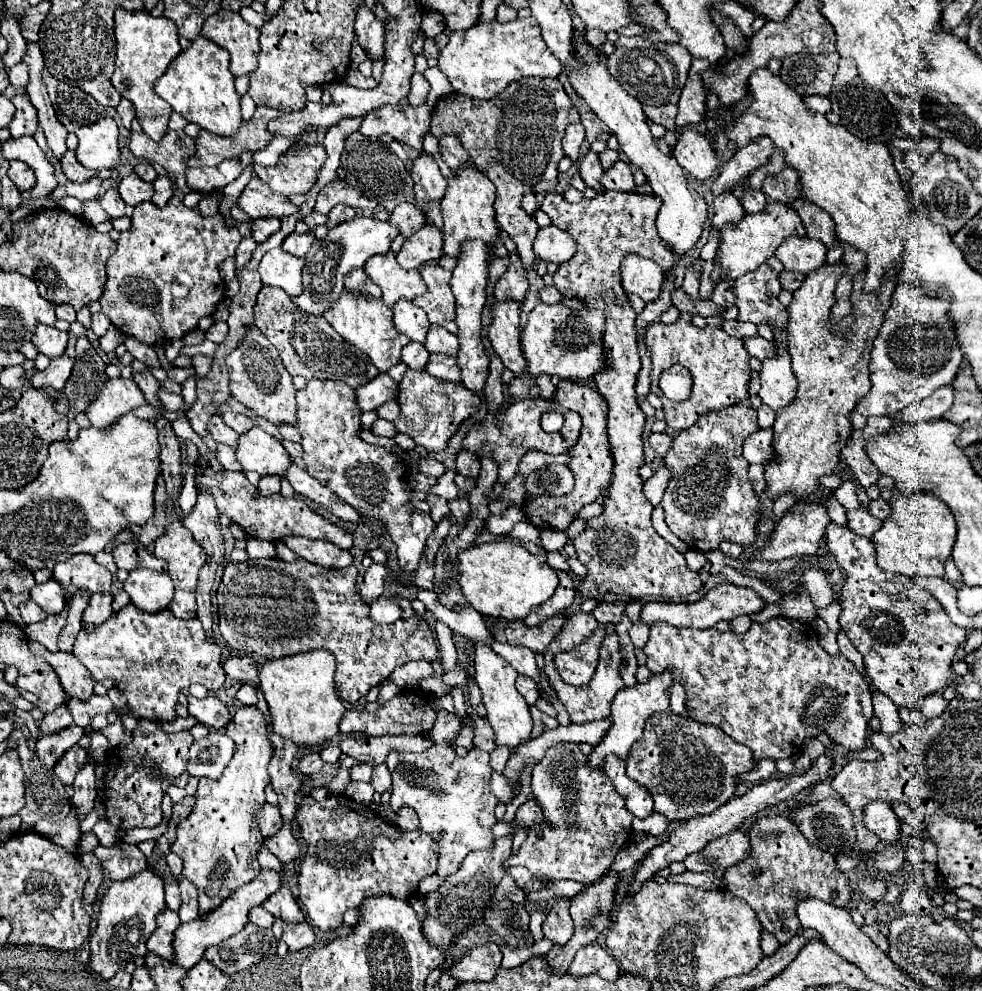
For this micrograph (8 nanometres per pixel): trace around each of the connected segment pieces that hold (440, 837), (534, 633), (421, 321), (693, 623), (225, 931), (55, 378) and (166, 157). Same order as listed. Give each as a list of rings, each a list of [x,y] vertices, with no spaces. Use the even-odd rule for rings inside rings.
[[[431,746],[423,754],[391,752],[385,760],[393,776],[393,794],[389,804],[371,802],[371,808],[383,814],[383,808],[397,812],[401,806],[411,806],[419,816],[419,830],[427,832],[439,844],[439,876],[457,872],[461,860],[471,850],[487,850],[493,846],[491,826],[497,822],[493,810],[495,794],[489,790],[489,754],[471,748],[465,758],[459,758],[451,746]]]
[[[559,612],[557,616],[551,616],[543,624],[527,626],[519,620],[511,620],[505,626],[505,638],[509,644],[527,646],[533,652],[545,652],[555,634],[561,630],[561,624],[565,624],[565,612]]]
[[[399,300],[399,304],[393,306],[393,322],[395,328],[413,342],[425,342],[425,334],[431,324],[427,314],[409,300]]]
[[[731,582],[719,584],[713,590],[709,590],[701,600],[697,602],[685,602],[685,604],[663,604],[663,602],[645,602],[641,610],[641,622],[647,626],[653,626],[655,622],[667,622],[673,626],[691,626],[691,628],[713,628],[719,620],[733,620],[741,614],[753,614],[763,608],[763,600],[755,590],[735,586]]]
[[[263,868],[261,874],[253,882],[237,888],[237,892],[233,892],[233,896],[229,896],[229,900],[225,900],[225,904],[221,904],[221,908],[215,908],[213,912],[209,912],[209,916],[199,916],[193,922],[181,924],[177,928],[177,932],[175,932],[175,940],[173,940],[173,954],[175,956],[173,956],[171,962],[181,966],[181,968],[185,968],[185,970],[189,970],[203,958],[205,948],[215,946],[215,944],[235,936],[239,930],[243,930],[243,926],[247,924],[249,910],[253,906],[259,906],[261,902],[265,902],[265,898],[269,898],[281,886],[281,874],[283,872],[275,872],[275,870],[265,870]]]
[[[69,332],[67,350],[63,352],[63,356],[53,358],[47,370],[35,372],[35,376],[31,378],[33,388],[51,386],[51,388],[55,388],[55,390],[63,390],[63,386],[65,386],[65,382],[67,382],[67,378],[69,378],[69,374],[71,374],[73,360],[75,360],[75,340],[77,340],[77,336],[75,336],[73,332]]]
[[[135,118],[131,126],[129,148],[137,158],[161,164],[173,176],[177,188],[183,192],[189,192],[189,186],[185,182],[185,170],[187,170],[187,160],[195,154],[195,142],[189,136],[185,138],[183,130],[177,130],[177,132],[167,130],[165,136],[159,142],[155,142],[155,140],[149,140],[149,136],[145,136],[139,120]]]

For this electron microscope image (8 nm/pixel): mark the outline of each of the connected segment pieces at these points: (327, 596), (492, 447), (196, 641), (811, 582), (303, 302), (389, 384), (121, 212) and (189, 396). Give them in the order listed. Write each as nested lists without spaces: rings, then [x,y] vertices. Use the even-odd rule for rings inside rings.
[[[259,558],[241,564],[231,562],[227,564],[223,580],[217,588],[221,636],[231,644],[231,648],[255,652],[269,660],[311,652],[319,648],[329,650],[337,660],[335,686],[339,690],[339,696],[351,704],[365,696],[369,688],[387,682],[397,666],[403,666],[411,660],[435,662],[439,656],[439,646],[435,642],[429,622],[419,614],[413,614],[407,620],[397,620],[393,622],[393,626],[379,626],[371,622],[369,604],[363,602],[363,598],[359,596],[355,588],[355,578],[355,566],[343,570],[325,570],[301,558],[297,558],[295,562],[285,562],[279,558]]]
[[[527,398],[527,400],[517,400],[515,404],[511,404],[507,410],[499,410],[497,416],[495,414],[487,414],[483,418],[483,422],[477,422],[471,426],[471,430],[467,432],[467,436],[461,442],[461,448],[467,452],[473,452],[479,458],[491,458],[497,462],[499,466],[499,484],[507,484],[509,480],[513,480],[513,476],[517,474],[521,456],[529,450],[541,450],[547,454],[565,454],[567,450],[571,450],[579,438],[581,432],[581,416],[573,410],[567,410],[559,404],[553,404],[551,400],[543,400],[543,398]],[[543,412],[561,412],[565,418],[565,424],[559,432],[545,432],[541,428],[541,416]]]
[[[133,602],[123,606],[103,624],[83,624],[77,640],[73,644],[73,654],[87,666],[97,682],[113,680],[115,688],[127,696],[129,714],[135,718],[149,718],[157,722],[173,722],[177,718],[177,704],[179,692],[189,688],[191,684],[203,684],[207,690],[217,692],[225,682],[225,672],[221,668],[221,652],[217,644],[209,644],[205,640],[203,626],[197,618],[193,620],[179,620],[167,608],[155,614],[141,612]]]
[[[807,570],[801,576],[801,584],[809,590],[811,602],[817,608],[823,608],[833,600],[833,588],[829,584],[829,578],[827,578],[825,570]]]
[[[357,216],[355,220],[331,228],[329,234],[323,240],[315,240],[311,250],[305,254],[305,268],[303,268],[305,292],[301,292],[301,296],[293,296],[291,300],[301,312],[309,312],[321,318],[323,312],[331,308],[331,302],[341,298],[343,276],[361,268],[369,256],[387,252],[397,234],[399,234],[397,228],[391,226],[389,222],[377,222],[367,216]]]
[[[387,372],[379,374],[375,380],[357,390],[357,404],[363,412],[377,410],[381,404],[395,398],[397,398],[397,382]]]
[[[109,188],[109,190],[103,194],[101,206],[103,206],[103,210],[105,210],[111,218],[121,218],[121,216],[125,216],[125,202],[121,200],[117,188]]]
[[[189,376],[189,378],[185,380],[185,386],[183,386],[183,398],[185,398],[185,402],[187,402],[185,410],[189,410],[191,404],[195,402],[195,382],[197,382],[195,376]]]

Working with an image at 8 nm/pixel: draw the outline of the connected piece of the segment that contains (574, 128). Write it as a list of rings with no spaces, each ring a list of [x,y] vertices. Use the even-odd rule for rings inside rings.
[[[577,122],[577,124],[569,124],[567,132],[565,132],[565,138],[563,138],[563,150],[565,154],[575,162],[579,158],[579,148],[583,144],[583,138],[585,138],[585,130],[583,126]]]

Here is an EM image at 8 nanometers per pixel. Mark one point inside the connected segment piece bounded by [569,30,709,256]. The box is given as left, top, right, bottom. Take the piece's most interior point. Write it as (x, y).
(681, 218)

